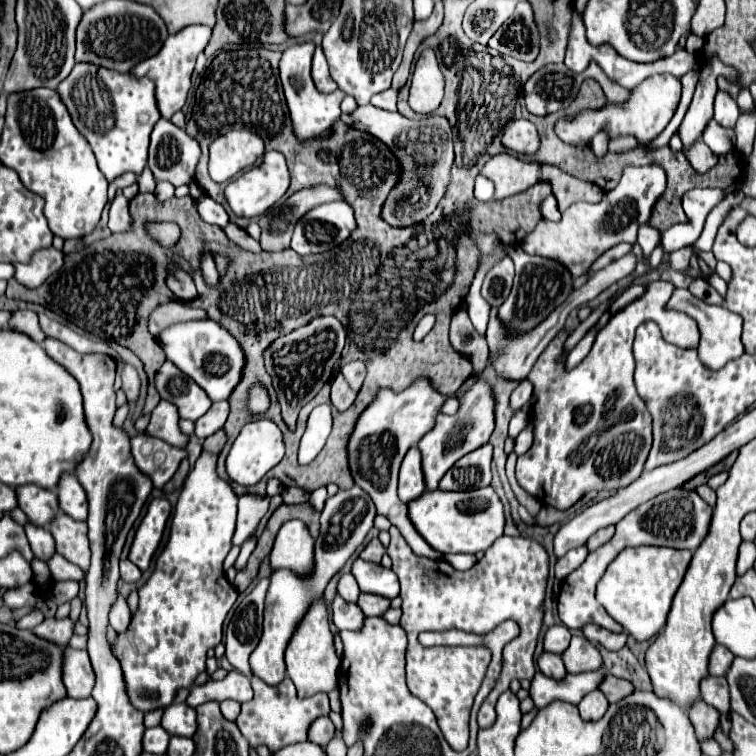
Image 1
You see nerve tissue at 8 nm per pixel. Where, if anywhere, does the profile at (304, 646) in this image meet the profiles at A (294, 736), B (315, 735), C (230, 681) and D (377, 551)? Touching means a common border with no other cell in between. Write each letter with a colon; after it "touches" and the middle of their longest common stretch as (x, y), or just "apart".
A: touches (296, 691)
B: apart
C: apart
D: apart

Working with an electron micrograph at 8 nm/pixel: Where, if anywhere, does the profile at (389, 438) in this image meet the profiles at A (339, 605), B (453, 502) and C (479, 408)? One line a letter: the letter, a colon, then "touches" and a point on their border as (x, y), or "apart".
A: apart
B: touches (421, 534)
C: touches (430, 429)

